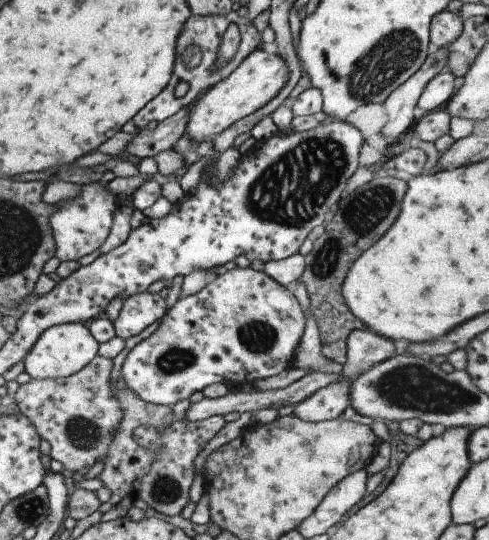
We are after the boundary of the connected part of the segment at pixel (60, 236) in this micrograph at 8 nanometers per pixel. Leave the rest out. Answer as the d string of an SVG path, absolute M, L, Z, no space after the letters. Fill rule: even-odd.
M98 181L81 185L80 194L72 200L56 203L58 210L54 210L48 217L48 226L52 230L55 244L55 256L61 261L74 261L90 254L102 246L108 236L112 224L112 212L117 202L110 196L110 192L98 184Z

